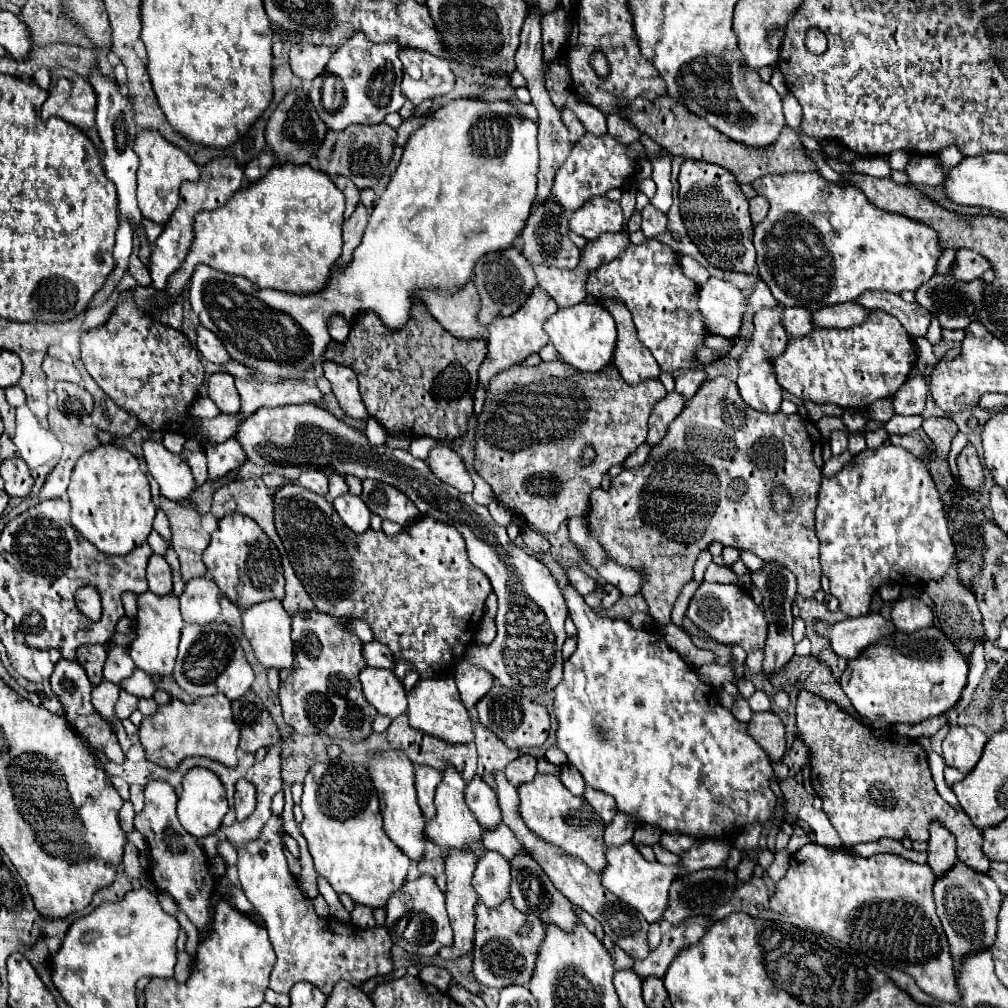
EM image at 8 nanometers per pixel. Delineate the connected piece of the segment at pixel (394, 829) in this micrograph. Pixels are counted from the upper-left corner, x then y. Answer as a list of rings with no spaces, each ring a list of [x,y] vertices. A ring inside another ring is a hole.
[[[381,752],[373,756],[367,768],[381,798],[383,828],[387,836],[393,840],[395,846],[399,846],[409,856],[411,862],[421,862],[425,856],[427,836],[425,836],[425,818],[417,804],[415,786],[413,786],[413,764],[403,752]]]

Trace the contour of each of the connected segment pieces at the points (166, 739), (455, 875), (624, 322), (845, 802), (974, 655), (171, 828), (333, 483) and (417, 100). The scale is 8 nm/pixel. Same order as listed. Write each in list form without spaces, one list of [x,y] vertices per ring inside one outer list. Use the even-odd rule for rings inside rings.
[[[223,694],[197,698],[193,704],[183,704],[181,700],[173,698],[171,704],[159,706],[155,716],[143,718],[139,738],[147,752],[147,760],[169,770],[175,770],[181,760],[189,756],[205,756],[215,762],[221,762],[227,768],[237,766],[239,728],[235,726],[231,714],[231,702]]]
[[[449,848],[447,856],[445,856],[445,866],[447,866],[447,870],[445,870],[445,874],[447,874],[445,896],[447,896],[447,912],[449,912],[451,928],[455,932],[455,942],[453,942],[451,948],[443,948],[443,950],[437,952],[441,958],[455,960],[463,954],[471,954],[471,940],[473,940],[473,926],[475,926],[475,906],[479,904],[479,896],[471,886],[471,876],[473,876],[473,870],[475,870],[475,862],[477,862],[477,856],[471,850]]]
[[[605,300],[603,306],[605,306],[605,310],[609,310],[609,314],[617,322],[619,336],[617,336],[613,364],[619,370],[621,378],[629,386],[635,386],[643,380],[657,380],[661,374],[659,364],[651,356],[651,352],[647,352],[647,348],[643,348],[643,344],[639,344],[635,324],[631,320],[631,312],[627,312],[627,308],[623,308],[623,304],[619,304],[619,300]]]
[[[801,690],[797,698],[797,730],[799,738],[809,748],[811,758],[811,786],[815,794],[823,800],[823,812],[829,816],[833,828],[837,830],[843,846],[851,848],[859,842],[873,842],[879,838],[911,838],[911,840],[929,840],[929,824],[933,818],[939,818],[957,838],[957,858],[977,872],[989,870],[989,860],[981,850],[981,832],[971,824],[963,810],[951,808],[935,790],[935,782],[931,778],[931,770],[927,764],[925,750],[895,732],[869,728],[843,710],[837,704],[819,698],[809,690]]]
[[[977,640],[977,644],[975,644],[975,648],[973,648],[973,652],[971,653],[967,686],[963,688],[961,700],[959,700],[959,702],[957,702],[957,706],[953,708],[957,714],[961,714],[961,712],[965,710],[965,706],[971,702],[971,696],[973,696],[973,692],[975,692],[975,688],[977,688],[980,683],[982,675],[986,669],[984,648],[982,645],[983,642],[981,642],[981,640]]]
[[[149,782],[145,788],[145,806],[139,814],[135,814],[135,830],[139,830],[149,844],[149,854],[153,860],[151,868],[153,886],[159,892],[171,894],[177,908],[187,914],[187,918],[197,926],[201,934],[205,934],[209,932],[213,920],[211,896],[215,878],[207,868],[207,856],[195,844],[195,838],[189,832],[185,832],[185,828],[179,824],[175,808],[177,808],[177,794],[169,784]]]
[[[331,474],[331,476],[329,476],[329,494],[327,494],[329,500],[335,500],[337,496],[347,494],[347,490],[349,490],[349,488],[347,488],[343,476],[339,476],[339,474]]]
[[[411,46],[403,48],[399,58],[405,70],[401,90],[413,104],[421,104],[427,98],[437,98],[451,92],[455,76],[447,60]]]

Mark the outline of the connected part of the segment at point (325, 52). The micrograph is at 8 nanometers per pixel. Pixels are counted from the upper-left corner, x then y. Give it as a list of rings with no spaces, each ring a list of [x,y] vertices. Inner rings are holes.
[[[313,44],[291,46],[289,50],[291,70],[301,80],[313,80],[315,76],[319,76],[325,70],[331,54],[333,52],[329,46],[313,46]]]

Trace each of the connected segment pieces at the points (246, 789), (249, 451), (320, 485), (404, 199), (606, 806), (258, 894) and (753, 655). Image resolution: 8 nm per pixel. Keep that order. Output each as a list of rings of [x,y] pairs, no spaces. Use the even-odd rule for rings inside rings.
[[[239,780],[237,782],[237,792],[235,792],[235,812],[237,820],[245,820],[251,816],[255,810],[255,786],[249,780]]]
[[[317,404],[279,408],[263,406],[241,420],[235,440],[241,444],[247,458],[257,466],[313,464],[331,466],[339,474],[353,474],[361,480],[375,478],[405,492],[421,514],[453,524],[467,542],[469,560],[491,580],[493,592],[499,596],[495,640],[487,648],[471,646],[465,658],[487,668],[503,686],[527,698],[537,698],[557,688],[563,678],[561,646],[567,638],[563,628],[567,618],[563,594],[547,566],[515,546],[509,540],[505,526],[495,524],[489,510],[473,502],[471,494],[461,494],[441,482],[431,472],[427,462],[415,460],[407,450],[389,446],[369,448],[365,434],[349,428]]]
[[[305,470],[299,476],[299,484],[303,488],[309,488],[311,492],[317,494],[327,494],[327,476],[321,470]]]
[[[459,98],[439,108],[433,114],[435,120],[429,120],[425,126],[415,130],[405,144],[397,170],[391,174],[385,190],[379,192],[363,240],[353,252],[353,260],[341,268],[335,268],[327,288],[317,296],[265,290],[243,276],[223,274],[207,264],[199,264],[193,272],[189,302],[193,312],[199,316],[201,326],[207,326],[215,336],[219,336],[229,356],[253,370],[259,380],[301,380],[305,370],[313,368],[323,356],[325,350],[319,350],[319,346],[325,348],[331,342],[327,330],[331,316],[341,314],[345,320],[351,320],[357,312],[371,310],[381,318],[387,330],[395,332],[407,324],[415,296],[421,290],[453,294],[463,288],[469,280],[473,280],[475,264],[485,254],[501,252],[513,246],[535,202],[539,172],[537,128],[535,122],[519,116],[513,110],[515,108],[505,100],[485,102]],[[269,308],[273,312],[291,316],[291,320],[299,326],[299,336],[289,334],[279,322],[269,322]]]
[[[585,788],[585,800],[593,806],[593,810],[603,818],[605,824],[609,824],[613,820],[613,816],[617,814],[617,808],[615,808],[615,800],[603,792],[597,792],[593,788]]]
[[[273,814],[271,820],[263,826],[259,840],[255,840],[251,848],[239,852],[237,860],[241,888],[265,920],[269,940],[277,954],[269,988],[281,994],[289,994],[295,982],[307,980],[325,994],[331,994],[339,980],[347,980],[353,986],[359,986],[371,976],[391,972],[391,938],[385,928],[357,930],[355,926],[323,920],[315,914],[311,900],[301,892],[295,876],[289,872],[287,858],[283,854],[283,832],[283,816]]]
[[[751,650],[747,654],[747,666],[751,668],[751,672],[761,672],[761,662],[763,662],[763,650]]]

